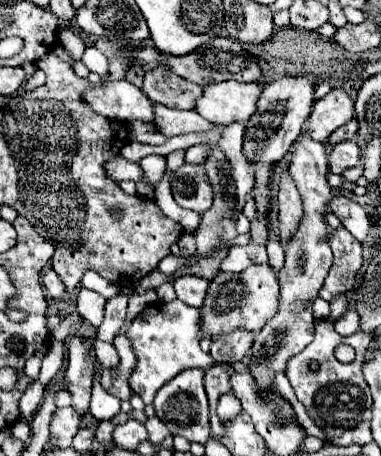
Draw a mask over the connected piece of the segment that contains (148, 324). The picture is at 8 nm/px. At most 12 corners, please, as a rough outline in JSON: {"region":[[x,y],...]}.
{"region":[[174,299],[148,305],[128,337],[128,381],[146,405],[182,369],[214,365],[202,317]]}

